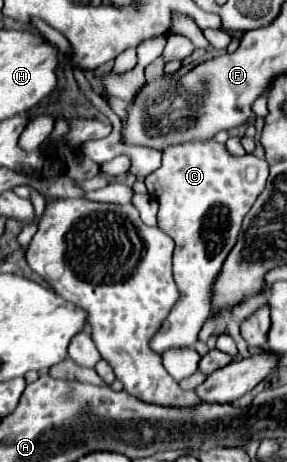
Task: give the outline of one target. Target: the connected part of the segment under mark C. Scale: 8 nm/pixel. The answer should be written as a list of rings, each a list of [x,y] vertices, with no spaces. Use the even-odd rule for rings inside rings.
[[[185,142],[163,150],[163,164],[145,178],[149,194],[157,196],[157,226],[173,238],[173,278],[183,298],[173,306],[149,346],[157,354],[171,348],[187,348],[197,340],[211,308],[211,286],[237,242],[237,232],[247,210],[261,194],[269,176],[265,160],[245,154],[235,158],[223,144]]]

